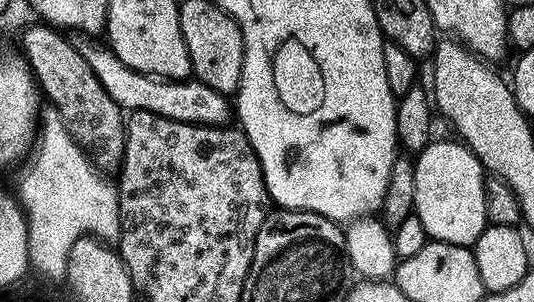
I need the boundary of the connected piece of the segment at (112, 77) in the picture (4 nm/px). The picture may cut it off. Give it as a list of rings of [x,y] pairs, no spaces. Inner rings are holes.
[[[84,41],[79,44],[82,57],[86,57],[86,65],[90,65],[90,69],[94,69],[94,77],[98,77],[98,81],[102,81],[102,89],[106,89],[106,93],[110,93],[110,97],[114,97],[114,101],[125,112],[133,111],[149,111],[150,113],[158,113],[167,119],[174,121],[182,121],[183,123],[197,123],[203,127],[222,127],[225,126],[233,118],[234,107],[230,102],[229,96],[218,93],[218,89],[210,89],[210,85],[201,83],[195,77],[186,79],[158,79],[155,75],[147,75],[141,71],[130,69],[107,45],[101,45],[96,41]]]

